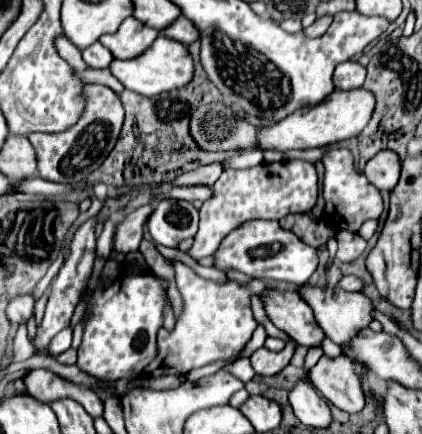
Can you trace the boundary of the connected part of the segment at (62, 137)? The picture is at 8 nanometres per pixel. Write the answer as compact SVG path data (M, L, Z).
M87 84L85 86L85 112L81 120L61 134L31 134L27 136L37 152L37 170L39 176L59 184L77 184L87 178L93 170L97 170L107 154L113 150L121 126L123 126L123 106L119 96L103 86L103 84Z

